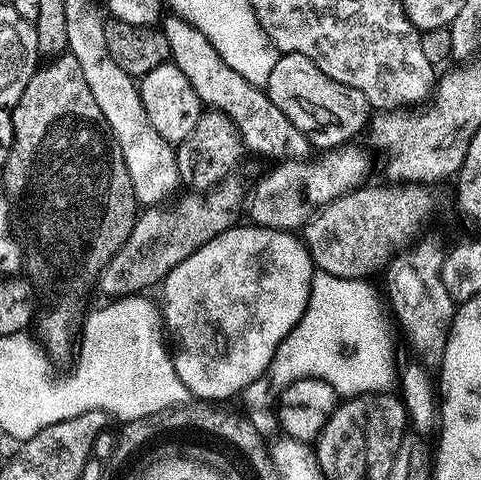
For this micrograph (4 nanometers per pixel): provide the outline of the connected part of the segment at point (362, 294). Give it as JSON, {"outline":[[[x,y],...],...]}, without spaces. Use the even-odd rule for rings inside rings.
{"outline":[[[314,272],[310,301],[307,311],[303,311],[303,319],[299,319],[299,323],[279,343],[264,377],[245,388],[246,398],[257,397],[261,393],[262,403],[269,405],[269,409],[265,405],[253,405],[247,409],[247,416],[260,433],[270,432],[270,407],[276,406],[282,391],[305,377],[326,381],[345,399],[358,397],[360,393],[394,388],[393,367],[397,357],[393,354],[393,333],[385,326],[387,309],[382,294],[380,297],[369,284],[368,280],[360,277]],[[316,333],[325,337],[325,341],[309,341],[308,336],[313,337]]]}

